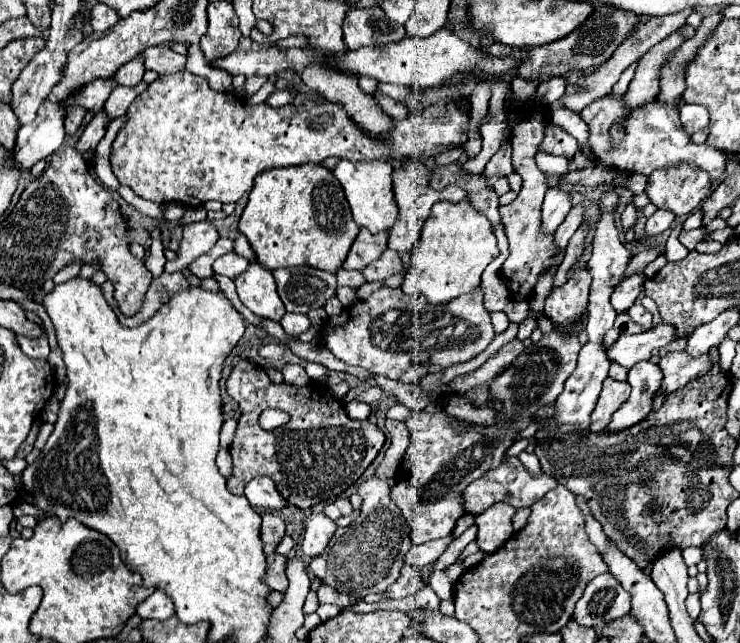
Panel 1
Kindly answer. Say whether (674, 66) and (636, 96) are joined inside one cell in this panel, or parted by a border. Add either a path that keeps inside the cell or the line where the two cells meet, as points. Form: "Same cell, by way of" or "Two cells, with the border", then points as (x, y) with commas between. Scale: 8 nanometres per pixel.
Two cells, with the border (656, 99), (659, 92), (659, 81), (661, 81), (659, 71), (664, 65), (665, 59), (675, 53), (687, 39)

